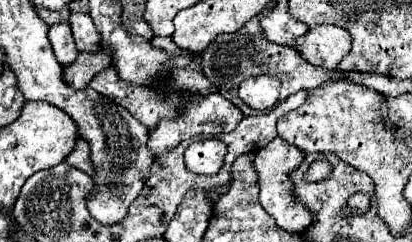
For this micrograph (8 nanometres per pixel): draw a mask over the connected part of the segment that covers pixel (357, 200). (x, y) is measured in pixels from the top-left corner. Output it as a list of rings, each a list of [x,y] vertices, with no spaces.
[[[357,193],[349,199],[349,209],[355,213],[365,213],[369,207],[369,195],[367,193]]]

